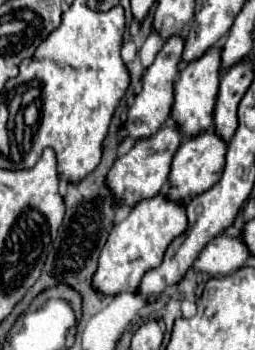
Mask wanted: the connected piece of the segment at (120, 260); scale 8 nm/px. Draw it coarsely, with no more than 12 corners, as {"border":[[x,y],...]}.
{"border":[[167,193],[141,199],[113,227],[93,287],[133,291],[181,233]]}

